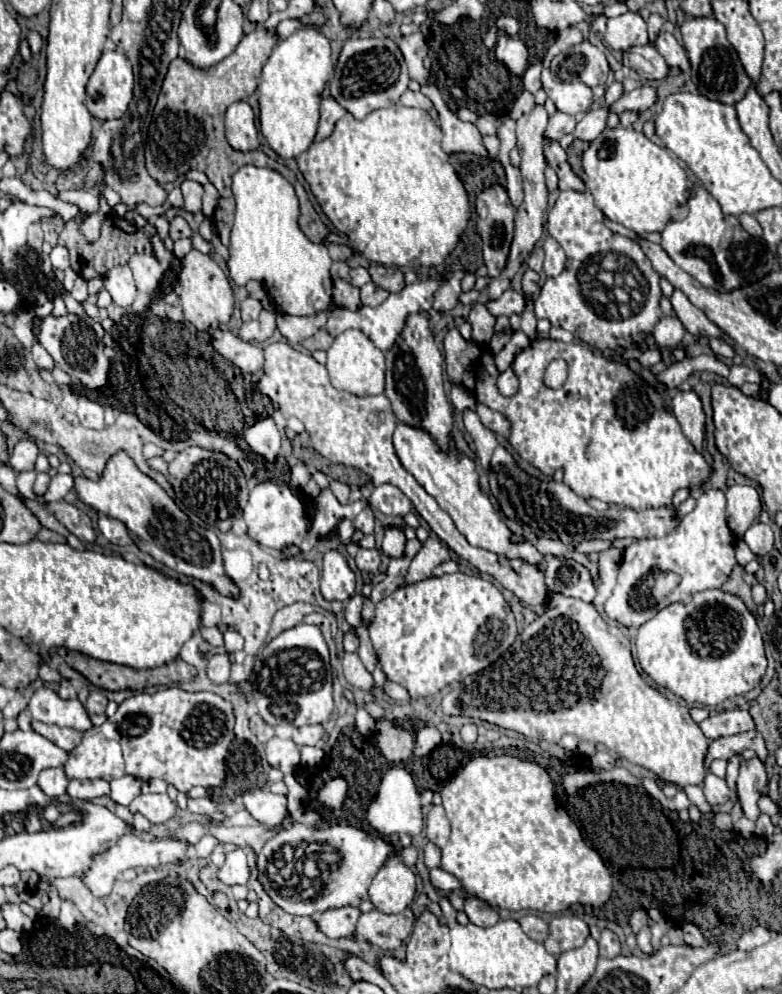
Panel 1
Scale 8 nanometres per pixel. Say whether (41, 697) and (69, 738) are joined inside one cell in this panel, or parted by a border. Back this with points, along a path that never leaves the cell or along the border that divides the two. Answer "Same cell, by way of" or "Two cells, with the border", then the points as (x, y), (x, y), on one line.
Two cells, with the border (33, 720), (41, 721), (41, 723), (46, 724), (58, 725), (59, 727), (70, 727), (84, 732)

